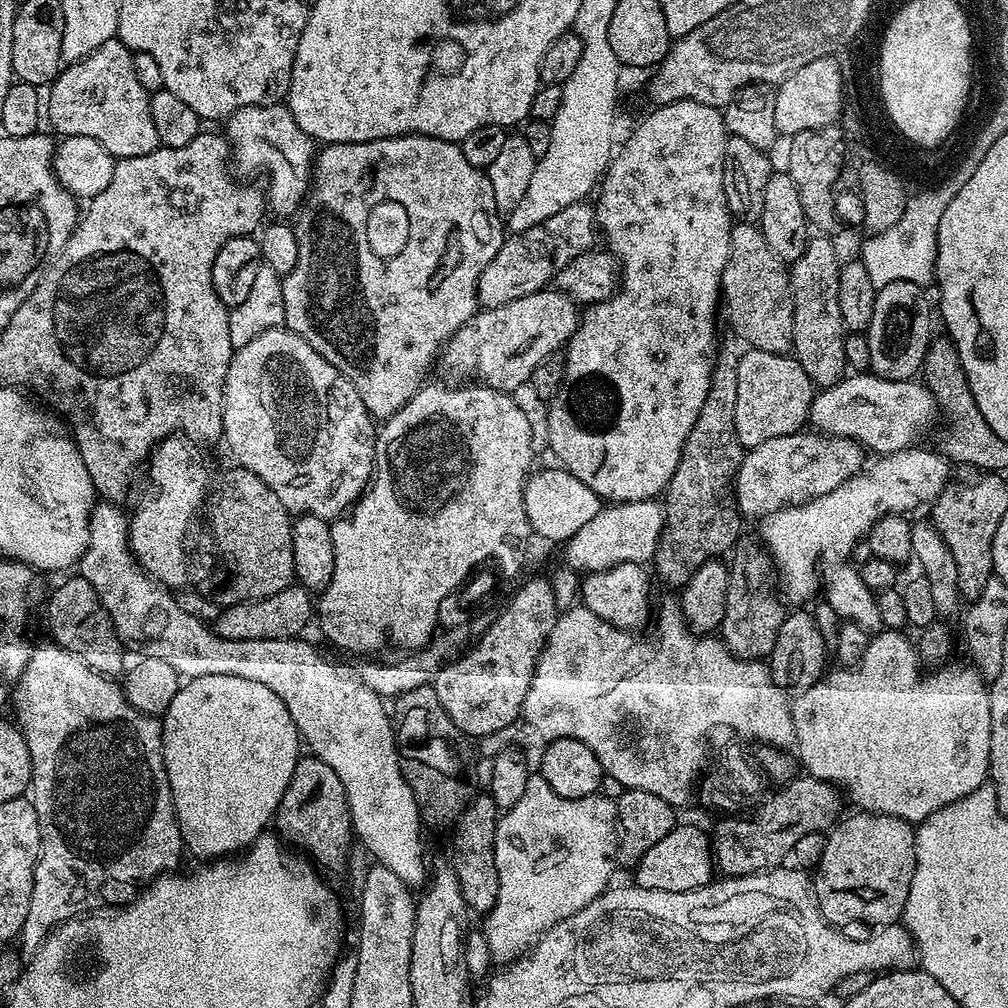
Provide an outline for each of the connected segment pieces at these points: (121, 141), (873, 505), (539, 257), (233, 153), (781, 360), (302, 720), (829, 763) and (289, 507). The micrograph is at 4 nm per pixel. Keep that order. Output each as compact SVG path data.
M119 38L102 42L85 60L69 63L60 75L52 81L46 92L46 120L60 131L61 137L89 136L94 138L114 158L150 154L161 147L158 130L154 130L154 118L150 118L150 93L142 90L142 82L134 74L131 48L126 47Z
M913 446L906 450L889 452L881 455L876 460L863 467L856 476L850 477L846 482L842 482L837 489L814 497L804 504L790 504L787 508L780 508L777 512L771 512L769 516L763 517L759 521L760 536L763 547L769 556L772 557L775 575L778 577L778 584L784 587L783 595L789 601L808 600L821 587L821 573L816 568L816 559L824 556L827 552L851 553L852 547L861 543L867 537L868 532L879 519L886 515L896 513L908 514L911 508L916 508L919 504L927 505L934 502L944 488L950 483L953 465L940 453L925 446Z
M588 202L566 206L562 210L558 210L558 214L550 214L550 218L546 218L542 224L535 224L530 230L509 235L498 250L498 254L494 254L494 262L490 262L490 266L486 266L486 270L482 270L482 274L478 278L476 298L479 307L486 309L506 306L506 302L526 298L526 294L545 291L555 281L556 275L571 260L578 258L584 252L593 251L595 244L592 243L595 242L596 236L598 240L596 214L593 205Z
M272 103L246 106L228 117L226 139L230 145L230 160L235 171L265 172L268 175L267 207L271 211L273 208L280 215L277 217L292 218L299 212L304 197L308 195L314 163L314 141L306 135L302 126L298 126L298 122L294 122L287 103Z
M753 348L745 351L742 362L738 362L738 402L735 407L734 426L741 446L747 450L770 442L770 438L782 438L786 434L801 431L809 423L808 415L812 409L814 385L812 379L802 370L795 355L767 352Z
M96 502L92 506L92 512L89 515L89 540L85 546L85 552L81 554L78 563L79 575L86 578L86 582L90 582L90 586L94 586L94 594L98 594L98 598L102 602L102 606L110 614L110 618L116 627L116 637L120 639L121 644L129 653L140 652L141 657L149 656L150 658L162 658L162 662L167 662L170 666L174 666L174 670L178 670L178 674L185 681L194 678L202 678L206 674L230 674L234 678L250 678L250 682L262 682L262 686L274 690L274 694L278 694L278 698L282 698L282 702L286 702L286 710L290 710L290 718L294 718L296 730L300 734L301 741L306 745L307 751L313 757L321 759L327 766L335 770L338 778L342 780L342 786L345 787L346 798L349 802L349 812L352 815L352 830L357 841L364 843L364 848L373 856L375 863L381 868L393 871L398 874L398 878L402 878L402 882L409 886L423 885L429 879L430 867L424 861L424 836L420 833L422 829L422 821L420 819L420 811L418 810L418 802L414 802L414 794L410 790L410 786L406 782L406 778L402 778L402 770L400 769L400 756L396 753L396 730L394 727L393 717L384 709L385 701L374 690L370 690L366 686L364 680L361 680L355 671L351 672L344 664L335 664L332 660L327 660L318 649L312 644L307 644L304 638L293 638L290 640L259 640L258 638L222 638L214 631L205 621L199 620L194 614L188 614L182 610L177 597L165 585L158 580L153 580L149 573L145 572L136 562L135 556L132 555L128 547L128 520L119 512L117 505L112 502Z
M881 630L871 637L866 646L866 654L851 666L837 667L837 672L829 671L810 690L799 693L791 701L792 721L796 742L795 751L800 751L800 760L804 763L803 771L809 776L825 780L827 784L835 786L853 805L853 809L861 812L877 812L894 818L907 820L913 826L919 826L930 814L942 810L942 806L950 806L950 802L958 802L966 798L966 794L974 794L974 790L981 788L989 779L988 763L990 762L990 691L989 685L980 675L975 666L964 664L945 663L937 667L929 676L920 673L922 661L917 653L916 645L904 637L900 630Z
M281 326L266 330L262 334L258 334L258 338L254 338L254 342L246 342L246 346L233 351L230 370L226 370L226 382L224 383L222 426L224 427L222 440L223 443L228 443L228 448L232 451L233 458L236 459L233 461L239 467L258 474L258 478L262 478L262 482L266 482L266 486L270 486L270 490L274 490L274 494L278 494L278 502L282 502L282 506L286 506L286 510L290 514L317 516L331 522L345 515L352 505L363 496L372 482L378 435L374 418L366 410L362 398L358 398L358 390L354 390L352 383L337 368L330 366L330 362L326 362L326 358L322 358L322 354L318 354L318 350L314 350L314 346L310 346L310 342L306 342L298 334L288 331L287 327Z

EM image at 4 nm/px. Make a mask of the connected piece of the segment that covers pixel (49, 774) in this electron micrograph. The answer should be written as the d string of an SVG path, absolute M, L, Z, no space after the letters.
M55 642L48 644L36 644L32 650L32 656L26 662L26 670L20 676L19 682L12 690L10 708L16 711L15 723L26 742L26 750L30 752L32 763L32 782L30 785L30 799L34 810L38 814L38 826L40 827L40 857L34 870L34 886L30 894L30 910L26 914L26 922L22 926L20 936L28 944L39 946L43 944L51 932L59 924L65 924L67 920L74 920L81 914L87 914L101 906L123 906L136 899L138 890L148 887L149 883L162 876L171 873L180 864L180 855L185 855L184 839L180 833L180 824L176 820L176 811L172 801L170 782L164 765L164 729L161 721L154 716L147 716L140 712L124 696L124 689L115 679L103 676L95 672L82 658L60 647Z

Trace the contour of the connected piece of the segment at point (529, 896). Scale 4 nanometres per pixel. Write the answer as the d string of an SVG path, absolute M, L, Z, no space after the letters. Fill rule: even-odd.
M529 775L526 794L496 825L498 902L483 920L484 940L497 965L519 960L555 924L578 914L604 893L613 883L617 835L615 800L601 794L562 798L550 790L546 778Z

